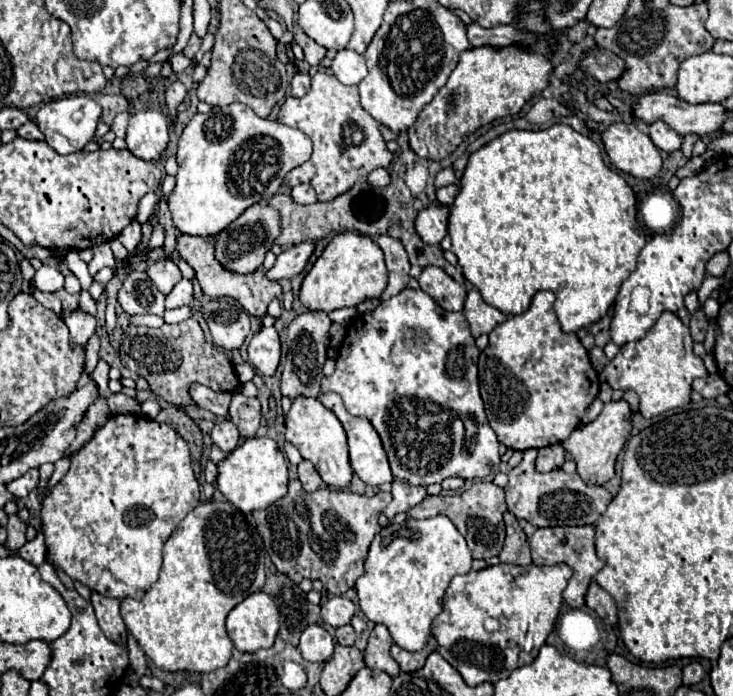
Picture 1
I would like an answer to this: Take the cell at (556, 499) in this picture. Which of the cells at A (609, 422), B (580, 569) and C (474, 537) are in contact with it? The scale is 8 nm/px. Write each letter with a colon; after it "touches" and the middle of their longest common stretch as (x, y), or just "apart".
A: touches (585, 483)
B: touches (566, 525)
C: touches (504, 499)

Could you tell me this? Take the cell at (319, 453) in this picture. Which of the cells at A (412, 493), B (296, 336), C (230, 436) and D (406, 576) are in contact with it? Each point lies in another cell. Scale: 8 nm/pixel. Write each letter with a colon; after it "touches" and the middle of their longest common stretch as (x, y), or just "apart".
A: apart
B: touches (305, 397)
C: apart
D: apart

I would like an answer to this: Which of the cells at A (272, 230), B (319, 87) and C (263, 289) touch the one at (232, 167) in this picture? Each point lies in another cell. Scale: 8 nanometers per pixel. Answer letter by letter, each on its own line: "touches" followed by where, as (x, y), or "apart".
A: touches (239, 215)
B: touches (307, 136)
C: touches (195, 235)

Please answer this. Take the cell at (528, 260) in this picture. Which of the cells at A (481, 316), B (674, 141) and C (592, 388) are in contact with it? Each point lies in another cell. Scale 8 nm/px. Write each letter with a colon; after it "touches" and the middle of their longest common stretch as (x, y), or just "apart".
A: touches (487, 302)
B: apart
C: touches (552, 307)

